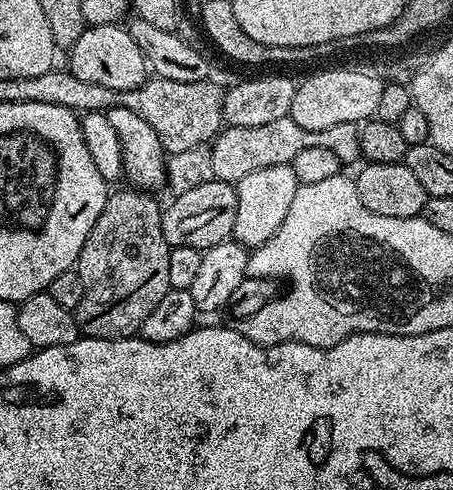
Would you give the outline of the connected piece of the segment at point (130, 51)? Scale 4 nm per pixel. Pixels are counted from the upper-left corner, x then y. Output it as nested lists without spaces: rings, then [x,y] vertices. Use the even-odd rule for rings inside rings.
[[[97,24],[84,27],[81,38],[69,50],[69,70],[85,82],[97,82],[97,86],[109,86],[109,90],[133,90],[149,78],[147,59],[141,54],[141,46],[126,27],[119,24]]]

